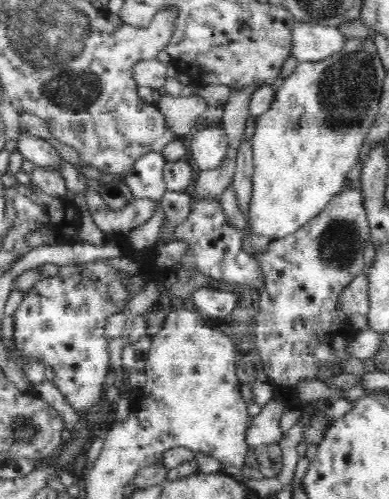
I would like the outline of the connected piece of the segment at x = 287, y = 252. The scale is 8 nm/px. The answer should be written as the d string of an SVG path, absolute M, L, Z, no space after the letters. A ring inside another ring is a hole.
M344 190L332 200L332 203L319 216L298 229L295 234L284 239L275 240L271 252L260 262L261 268L266 274L268 284L266 292L260 294L259 312L256 316L256 338L258 354L261 356L261 364L264 372L268 373L274 381L274 387L296 388L306 378L315 378L314 373L324 363L343 356L342 346L348 339L334 336L326 344L322 342L324 336L310 334L306 330L342 330L349 324L348 319L341 318L335 311L337 298L340 293L360 274L364 268L363 249L365 240L369 238L368 220L364 208L362 193L344 193ZM312 346L332 346L324 350L312 350Z

